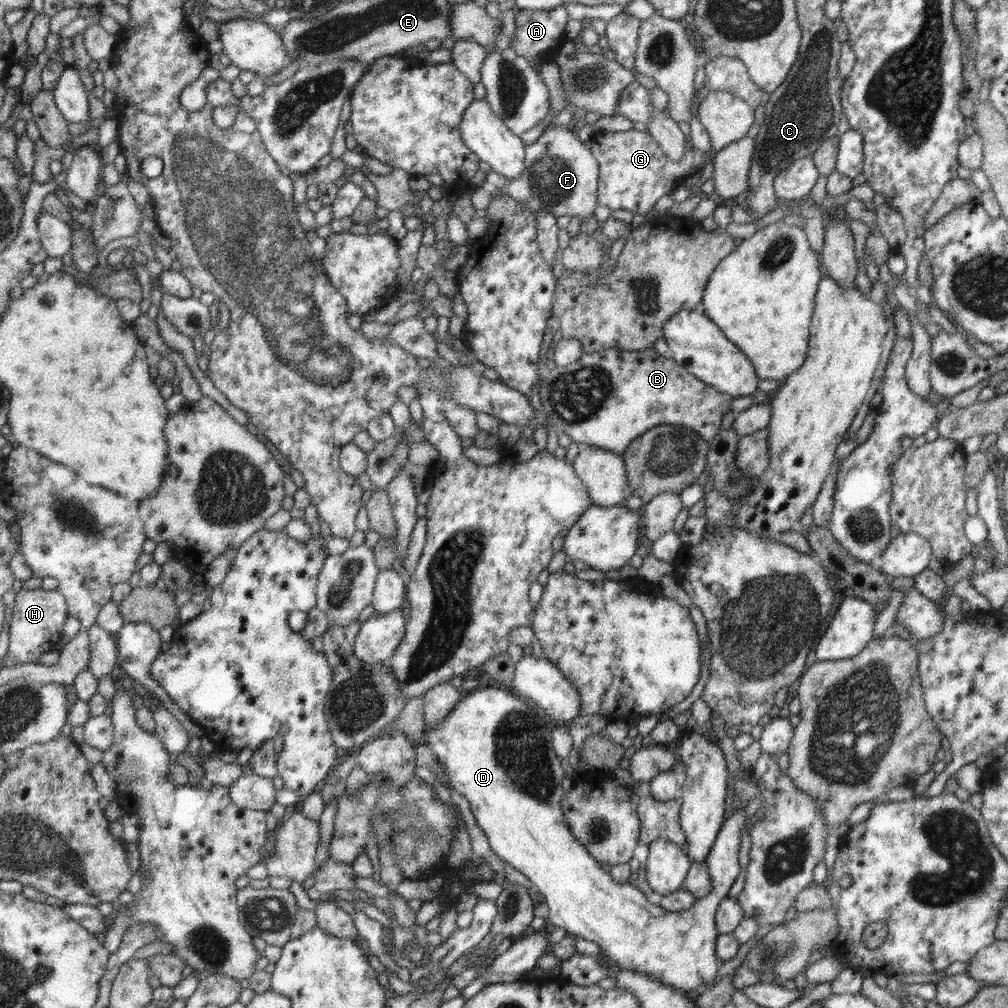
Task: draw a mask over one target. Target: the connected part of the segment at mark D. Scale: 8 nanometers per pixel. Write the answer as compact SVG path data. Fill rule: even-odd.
M485 683L481 688L471 691L462 702L458 702L445 719L425 729L425 740L437 756L437 760L444 764L445 772L449 776L449 788L454 788L468 800L470 810L478 826L488 837L493 852L532 882L538 892L538 898L548 904L548 923L564 928L570 935L582 936L584 940L596 942L610 958L610 972L618 969L643 972L656 977L660 983L675 988L682 994L689 990L694 992L700 984L707 984L708 987L716 978L722 961L715 953L716 939L719 935L715 925L715 914L718 905L727 896L742 869L738 865L738 850L743 828L748 825L747 806L734 811L729 818L724 819L716 841L705 858L713 887L710 893L698 899L702 904L698 922L692 918L690 930L686 934L680 934L676 930L678 911L664 910L659 905L652 904L632 883L618 884L612 880L611 874L603 871L600 863L590 856L588 849L572 836L561 808L561 800L567 798L562 780L570 775L570 771L565 761L556 756L550 728L544 726L531 702L513 695L507 687ZM694 928L696 950L682 950L688 948L688 944L694 944Z

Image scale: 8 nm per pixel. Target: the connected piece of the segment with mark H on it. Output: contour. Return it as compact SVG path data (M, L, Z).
M18 590L16 603L13 605L9 646L7 655L1 660L1 667L24 662L39 662L44 652L55 650L62 642L62 628L68 618L64 596L56 590Z

